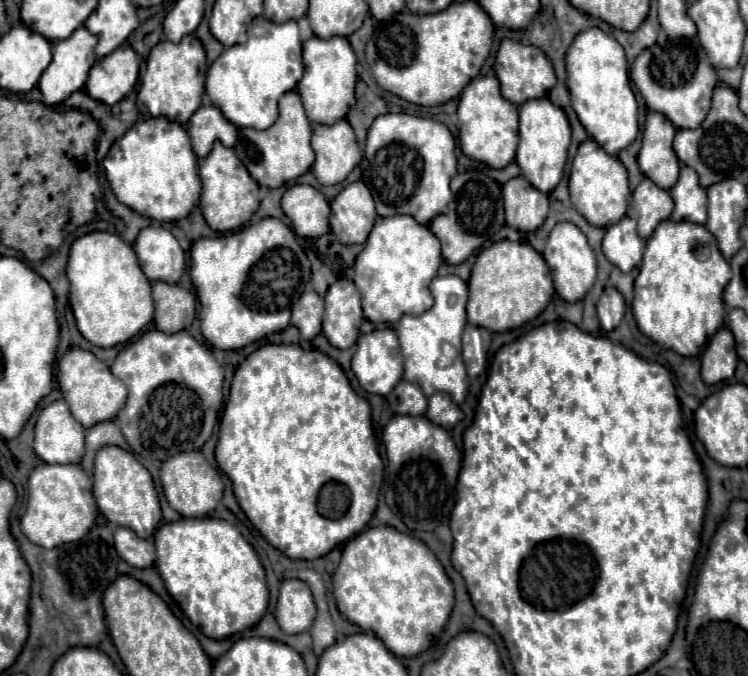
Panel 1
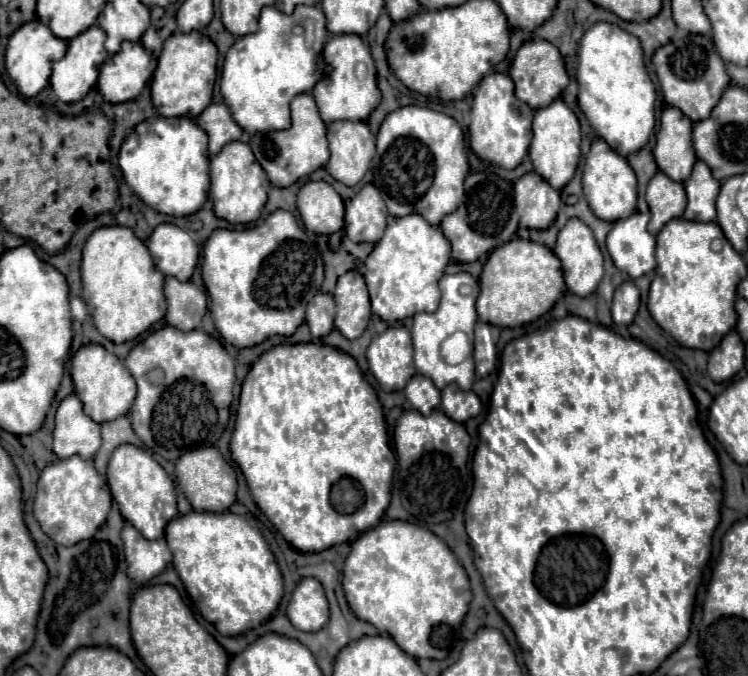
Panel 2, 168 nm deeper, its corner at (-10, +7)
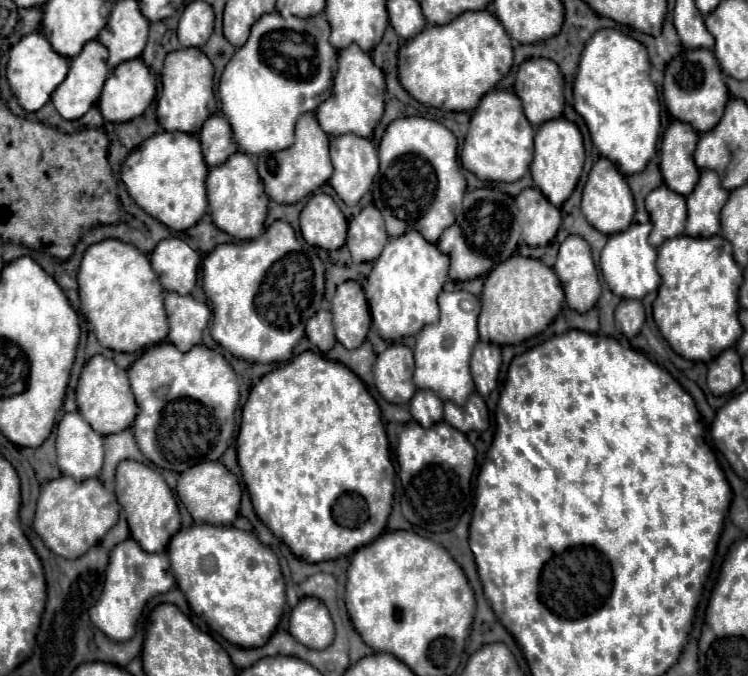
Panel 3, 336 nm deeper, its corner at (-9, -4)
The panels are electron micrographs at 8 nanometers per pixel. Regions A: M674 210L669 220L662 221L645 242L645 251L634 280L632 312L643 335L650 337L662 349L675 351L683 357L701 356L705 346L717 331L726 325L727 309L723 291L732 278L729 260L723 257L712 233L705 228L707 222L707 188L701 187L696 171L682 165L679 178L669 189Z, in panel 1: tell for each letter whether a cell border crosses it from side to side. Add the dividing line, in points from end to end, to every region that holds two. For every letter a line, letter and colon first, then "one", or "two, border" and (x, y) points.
A: two, border (669, 220), (689, 220), (704, 225)

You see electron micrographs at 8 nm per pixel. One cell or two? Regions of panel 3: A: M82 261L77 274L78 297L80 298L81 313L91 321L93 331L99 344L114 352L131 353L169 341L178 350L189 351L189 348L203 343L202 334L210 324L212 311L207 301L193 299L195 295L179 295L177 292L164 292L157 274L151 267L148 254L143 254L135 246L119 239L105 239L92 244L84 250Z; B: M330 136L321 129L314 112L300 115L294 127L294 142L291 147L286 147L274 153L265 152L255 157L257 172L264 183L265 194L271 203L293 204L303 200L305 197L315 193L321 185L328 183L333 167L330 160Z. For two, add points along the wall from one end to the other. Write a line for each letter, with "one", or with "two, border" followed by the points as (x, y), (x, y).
A: two, border (164, 292), (163, 306), (167, 316), (168, 327), (166, 339)
B: one

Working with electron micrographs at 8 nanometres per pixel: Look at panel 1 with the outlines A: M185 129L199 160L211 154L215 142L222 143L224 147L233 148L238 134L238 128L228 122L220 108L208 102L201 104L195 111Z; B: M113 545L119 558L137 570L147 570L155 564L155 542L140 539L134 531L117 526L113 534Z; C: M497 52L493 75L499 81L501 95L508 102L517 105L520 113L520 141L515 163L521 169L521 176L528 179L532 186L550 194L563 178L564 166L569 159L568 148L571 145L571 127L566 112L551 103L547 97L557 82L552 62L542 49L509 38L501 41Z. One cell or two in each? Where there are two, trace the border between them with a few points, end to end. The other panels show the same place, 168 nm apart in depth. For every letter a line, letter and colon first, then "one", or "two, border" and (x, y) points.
A: one
B: one
C: two, border (546, 96), (530, 98), (518, 106)

